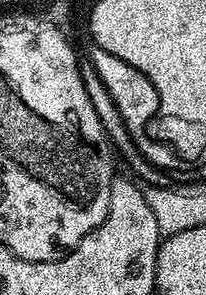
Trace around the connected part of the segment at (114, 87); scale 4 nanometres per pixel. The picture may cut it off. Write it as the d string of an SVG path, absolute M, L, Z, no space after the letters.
M92 45L89 46L89 51L86 51L86 57L94 65L102 83L104 83L112 101L114 101L122 119L131 135L139 153L142 154L147 162L152 166L165 171L173 171L182 165L182 160L169 145L155 139L147 131L148 126L153 122L153 119L159 114L159 95L156 92L156 87L151 83L142 71L138 71L136 67L132 67L130 63L125 63L119 56L112 55L111 52L104 51L103 48Z

